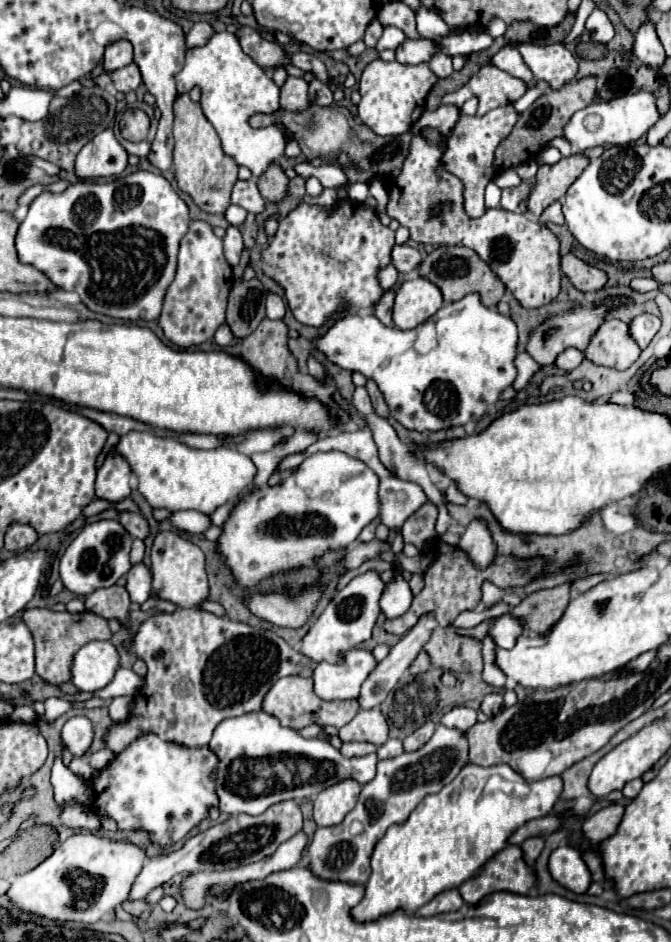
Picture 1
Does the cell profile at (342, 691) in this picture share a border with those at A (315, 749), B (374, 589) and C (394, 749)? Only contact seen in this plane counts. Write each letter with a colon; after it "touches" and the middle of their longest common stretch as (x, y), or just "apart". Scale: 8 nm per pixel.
A: apart
B: touches (341, 661)
C: apart

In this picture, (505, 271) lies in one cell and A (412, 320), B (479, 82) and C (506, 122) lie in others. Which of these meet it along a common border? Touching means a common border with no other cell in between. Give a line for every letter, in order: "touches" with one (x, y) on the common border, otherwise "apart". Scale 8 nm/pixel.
A: apart
B: touches (452, 105)
C: touches (462, 188)

